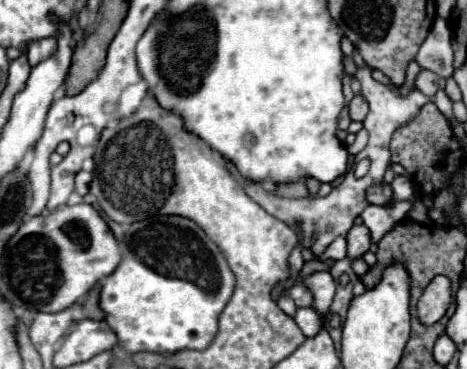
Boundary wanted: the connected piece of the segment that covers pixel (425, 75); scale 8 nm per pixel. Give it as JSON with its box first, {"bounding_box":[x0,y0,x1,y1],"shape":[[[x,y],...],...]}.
{"bounding_box":[416,70,440,98],"shape":[[[420,70],[418,78],[416,78],[416,88],[432,98],[436,94],[436,90],[438,90],[438,82],[440,82],[440,76],[436,76],[434,72]]]}

